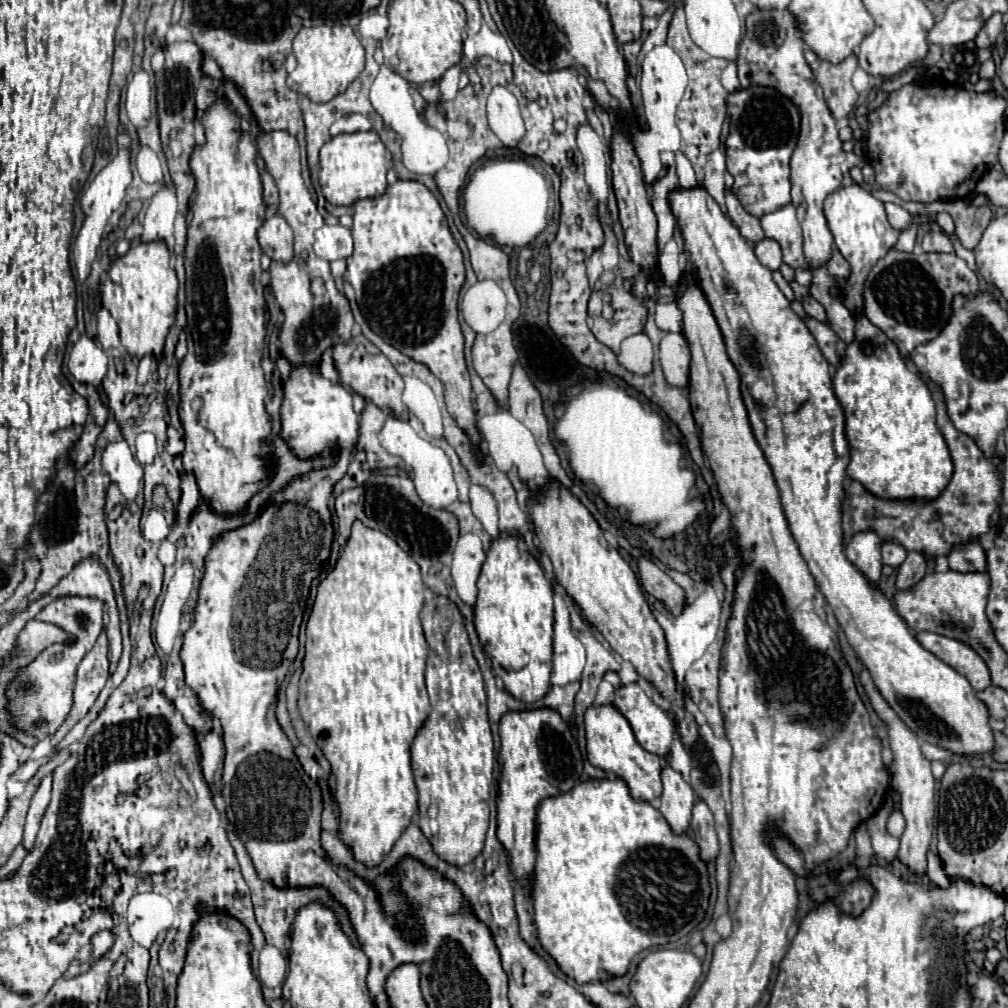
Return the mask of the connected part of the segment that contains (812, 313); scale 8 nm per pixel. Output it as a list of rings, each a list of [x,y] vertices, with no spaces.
[[[812,296],[804,298],[804,310],[806,310],[806,314],[810,318],[814,318],[818,322],[826,322],[826,310],[824,310],[824,306],[818,300],[814,300]]]

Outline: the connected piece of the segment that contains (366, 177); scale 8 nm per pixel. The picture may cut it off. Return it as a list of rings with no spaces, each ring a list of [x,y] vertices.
[[[374,130],[338,134],[330,138],[320,150],[320,186],[330,204],[352,206],[360,198],[382,196],[386,190],[386,172],[392,168],[386,146]]]

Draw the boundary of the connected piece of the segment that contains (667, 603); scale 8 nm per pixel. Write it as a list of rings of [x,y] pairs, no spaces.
[[[638,558],[636,564],[638,564],[638,574],[646,592],[654,596],[658,602],[662,602],[668,614],[680,616],[686,608],[686,592],[666,572],[662,572],[652,560]]]

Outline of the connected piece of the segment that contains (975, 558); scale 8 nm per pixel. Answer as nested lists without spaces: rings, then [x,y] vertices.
[[[976,540],[964,546],[954,546],[948,556],[948,564],[954,572],[984,572],[986,552]]]

